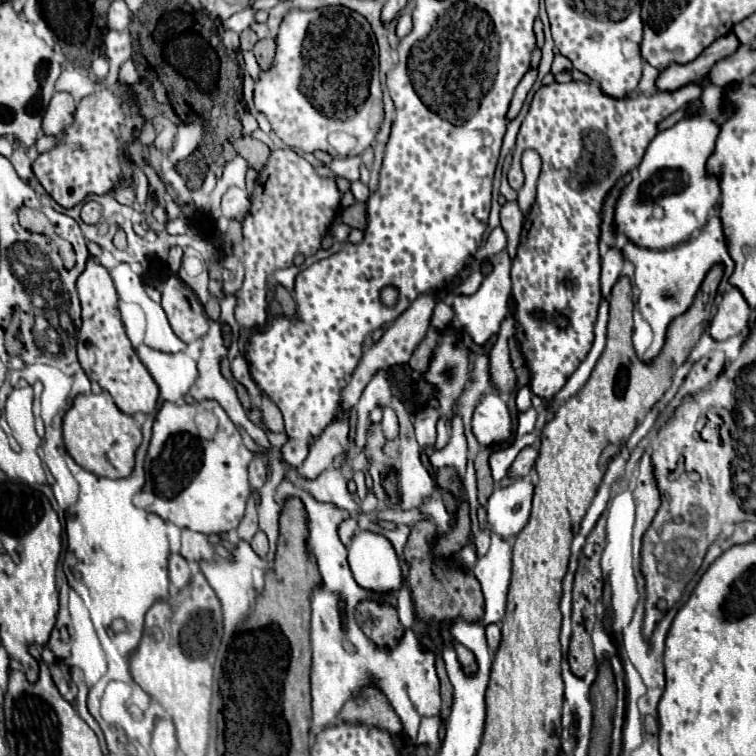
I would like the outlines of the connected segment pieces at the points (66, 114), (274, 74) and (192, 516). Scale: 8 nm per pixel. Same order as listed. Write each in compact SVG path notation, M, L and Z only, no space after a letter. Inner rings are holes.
M55 93L49 109L43 117L43 131L47 135L59 137L63 133L65 127L69 127L73 123L73 113L75 113L75 101L73 97L69 97L69 93Z
M325 7L323 11L291 11L279 29L279 37L277 37L277 55L275 55L275 63L269 71L261 71L259 81L255 83L255 111L263 111L267 115L267 119L271 121L273 131L293 149L301 149L301 151L327 151L333 157L347 157L347 155L361 155L375 139L377 135L377 127L381 127L383 123L383 101L381 101L381 85L379 85L379 49L377 49L377 41L375 35L371 31L371 25L367 23L367 19L351 9L343 9L343 7ZM345 139L349 139L349 149L345 151Z
M165 401L155 417L153 437L145 457L147 483L143 491L155 495L155 501L147 511L157 513L161 519L175 523L177 527L187 527L205 535L235 531L245 515L245 505L251 495L247 481L247 465L251 459L253 453L243 445L237 427L215 401L193 405ZM205 407L219 415L221 423L221 431L213 441L201 439L193 421L195 413Z

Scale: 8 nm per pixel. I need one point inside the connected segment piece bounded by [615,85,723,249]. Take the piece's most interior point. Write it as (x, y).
(670, 196)

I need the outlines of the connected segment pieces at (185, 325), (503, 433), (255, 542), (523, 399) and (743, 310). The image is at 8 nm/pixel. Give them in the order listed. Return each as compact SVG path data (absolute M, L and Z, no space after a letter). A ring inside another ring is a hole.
M171 275L165 281L161 295L163 295L161 305L167 313L169 325L173 327L175 335L181 341L189 343L207 333L209 317L205 315L203 305L195 297L195 293L177 275Z
M487 393L473 413L473 433L481 447L501 445L511 437L511 415L499 393Z
M257 531L257 535L251 539L251 547L261 559L267 559L267 537L265 537L265 533Z
M521 387L517 393L517 409L521 413L525 413L527 409L531 409L531 387Z
M733 287L723 295L715 317L709 323L709 333L718 341L723 341L741 333L747 327L751 307L747 305L743 293Z

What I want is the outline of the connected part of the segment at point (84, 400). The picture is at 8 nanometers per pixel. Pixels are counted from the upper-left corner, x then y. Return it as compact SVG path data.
M103 391L99 395L77 395L73 407L63 419L63 439L67 453L91 473L109 479L129 477L135 465L135 451L141 445L141 429L135 425L131 415L117 409L113 397Z

